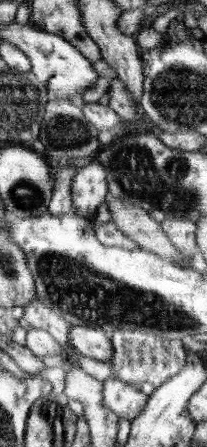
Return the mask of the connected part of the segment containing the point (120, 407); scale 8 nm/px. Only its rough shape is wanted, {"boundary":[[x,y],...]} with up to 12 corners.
{"boundary":[[120,379],[103,381],[104,406],[133,421],[149,396]]}

